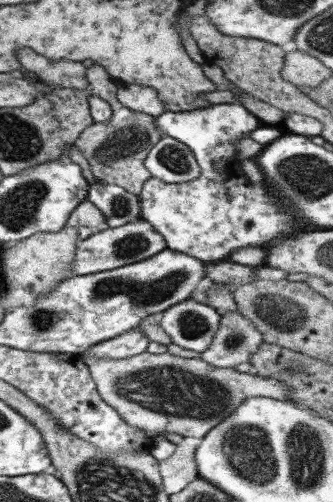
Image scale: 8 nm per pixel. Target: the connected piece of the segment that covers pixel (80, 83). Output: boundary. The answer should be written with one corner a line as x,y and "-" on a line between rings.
19,49
19,65
35,73
43,86
83,90
89,87
81,62
71,60
47,60
43,55
33,53
31,49

